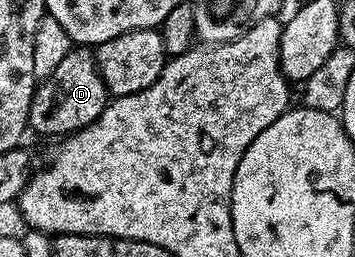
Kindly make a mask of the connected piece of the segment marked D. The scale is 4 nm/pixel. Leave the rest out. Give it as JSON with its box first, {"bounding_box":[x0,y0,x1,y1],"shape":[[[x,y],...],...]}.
{"bounding_box":[27,44,108,134],"shape":[[[75,44],[62,58],[61,64],[57,64],[57,68],[50,70],[36,85],[27,125],[39,134],[76,134],[78,130],[93,124],[97,116],[105,112],[108,104],[107,85],[105,80],[101,80],[101,72],[95,63],[94,49]]]}

